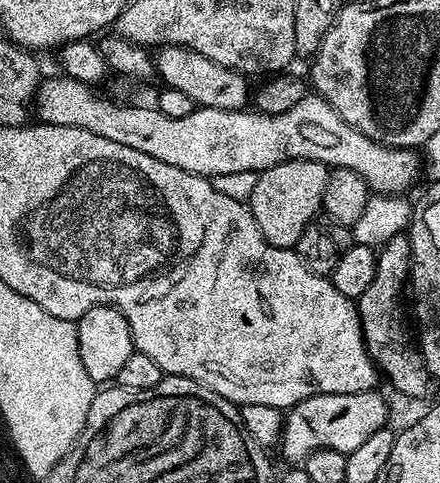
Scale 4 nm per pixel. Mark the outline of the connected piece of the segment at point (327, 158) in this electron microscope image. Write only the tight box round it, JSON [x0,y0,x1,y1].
[35,77,423,195]

